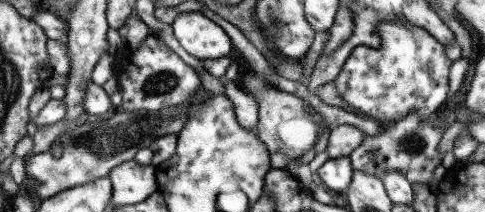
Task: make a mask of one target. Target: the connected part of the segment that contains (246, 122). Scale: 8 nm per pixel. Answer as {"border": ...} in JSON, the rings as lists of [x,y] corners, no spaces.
{"border":[[[224,76],[218,77],[218,81],[224,86],[224,96],[230,99],[234,109],[235,119],[243,129],[254,131],[257,125],[258,103],[250,95],[247,95],[238,87],[235,81],[228,81]]]}

